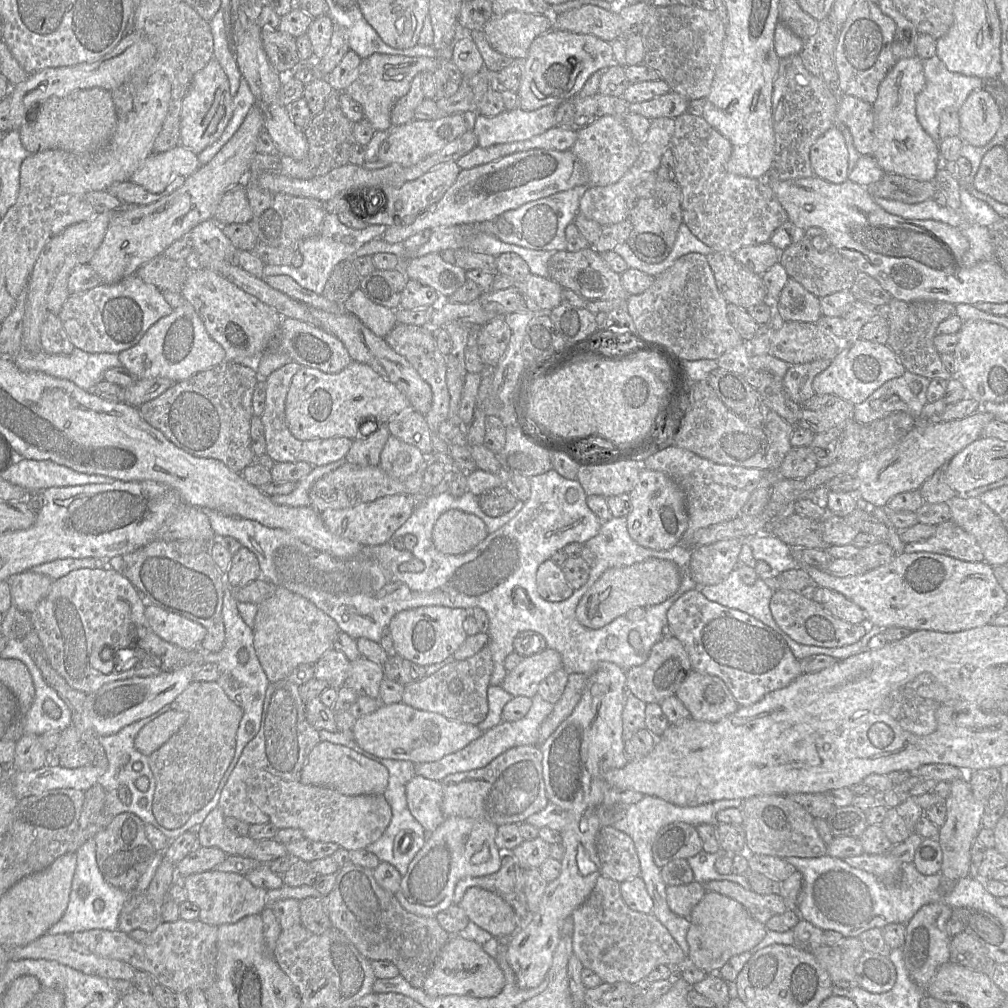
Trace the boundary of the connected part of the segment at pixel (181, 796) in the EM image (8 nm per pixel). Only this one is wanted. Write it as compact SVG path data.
M193 681L170 705L170 709L188 714L185 724L160 748L148 756L150 769L156 781L152 812L156 821L167 829L181 827L214 796L236 750L236 732L243 710L233 702L217 681Z

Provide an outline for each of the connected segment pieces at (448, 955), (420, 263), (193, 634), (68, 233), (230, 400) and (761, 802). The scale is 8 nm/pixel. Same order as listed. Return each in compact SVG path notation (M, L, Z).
M453 935L435 958L422 989L431 997L455 994L474 998L491 998L500 994L504 986L504 973L496 959L488 955L482 945L475 941Z
M439 253L402 260L403 272L410 280L435 289L442 299L447 299L466 281L466 271L442 259Z
M152 604L144 610L152 630L161 639L184 649L200 647L207 633L201 624Z
M115 211L97 214L94 218L73 224L50 239L41 250L27 284L27 300L23 318L21 344L27 351L40 349L41 326L51 314L58 315L69 296L68 278L78 265L88 264L101 245Z
M223 361L177 382L158 397L138 407L141 417L178 448L201 458L223 462L241 473L255 461L251 449L252 396L259 376L252 365Z
M757 795L747 798L739 807L745 830L745 850L749 854L780 858L791 856L818 858L827 855L827 845L819 836L814 817L799 803L785 795Z

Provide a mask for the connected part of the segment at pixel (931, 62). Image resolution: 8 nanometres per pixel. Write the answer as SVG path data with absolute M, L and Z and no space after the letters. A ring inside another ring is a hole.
M937 55L923 60L923 70L926 84L916 96L916 116L925 132L939 144L938 130L941 112L946 108L959 110L972 92L982 89L984 80L976 76L966 76L949 71Z

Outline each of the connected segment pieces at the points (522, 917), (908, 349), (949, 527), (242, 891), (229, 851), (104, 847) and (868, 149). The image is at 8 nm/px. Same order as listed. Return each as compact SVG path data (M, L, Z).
M504 852L501 855L501 867L497 872L480 877L464 877L459 880L454 889L452 903L459 905L466 890L470 887L483 888L499 895L511 906L520 927L531 916L530 911L526 909L522 889L522 870L511 853Z
M892 299L883 314L889 322L887 345L895 353L905 370L929 379L941 378L948 382L953 376L943 366L935 348L934 337L941 322L955 315L955 305L948 302L913 301Z
M951 520L937 525L934 535L926 541L905 544L904 552L932 552L968 562L984 561L975 537Z
M208 870L183 878L187 900L199 908L198 920L212 925L231 924L252 915L260 914L266 907L267 890L254 886L244 875L233 872Z
M219 806L197 827L197 837L199 846L218 847L227 855L247 856L257 844L250 836L241 836L230 830Z
M131 812L116 815L111 823L94 836L98 867L106 882L127 893L136 893L136 884L157 854L148 840L145 822Z
M840 94L836 121L850 130L853 144L861 155L872 155L874 114L871 104L854 96Z

